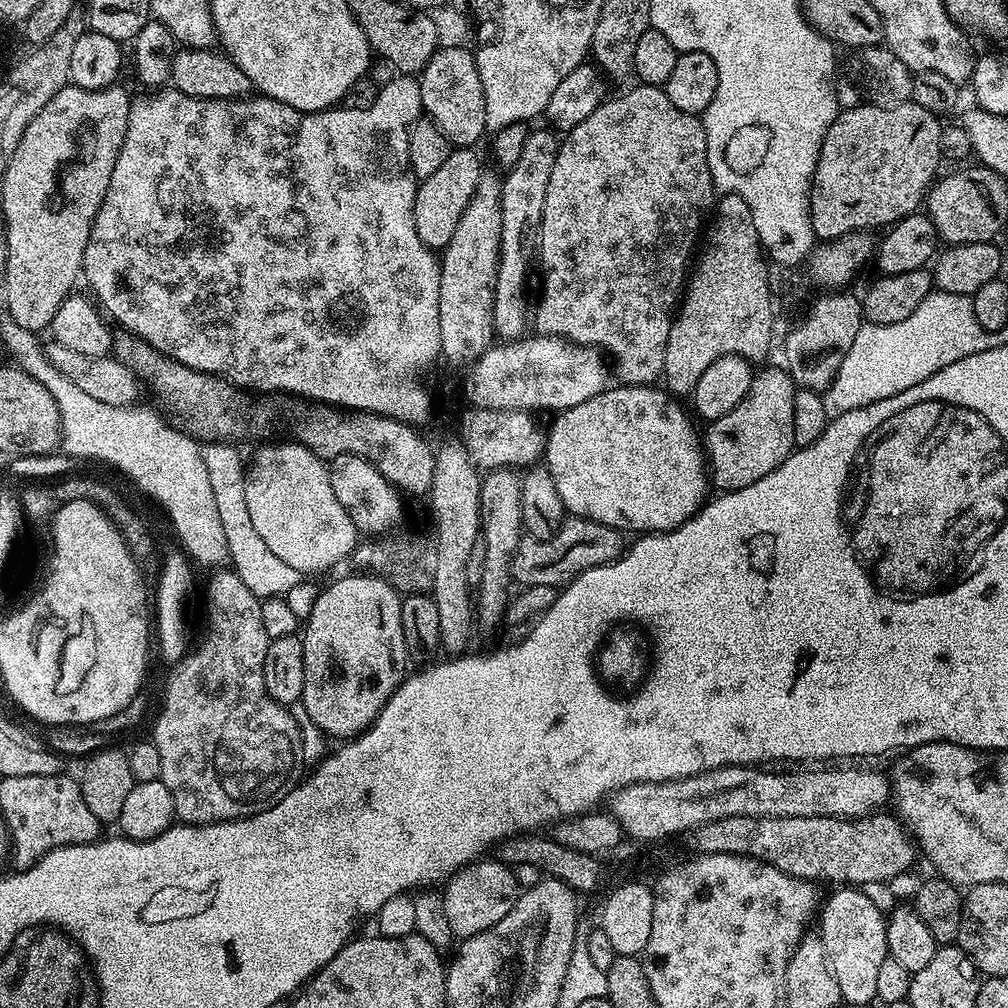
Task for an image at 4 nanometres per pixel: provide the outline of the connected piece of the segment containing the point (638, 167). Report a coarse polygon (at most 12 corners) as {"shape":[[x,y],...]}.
{"shape":[[605,99],[546,186],[537,333],[663,377],[718,191],[701,117]]}

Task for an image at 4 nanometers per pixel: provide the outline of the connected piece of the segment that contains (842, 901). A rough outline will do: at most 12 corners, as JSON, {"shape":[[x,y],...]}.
{"shape":[[856,886],[818,912],[841,1001],[876,1000],[886,916]]}

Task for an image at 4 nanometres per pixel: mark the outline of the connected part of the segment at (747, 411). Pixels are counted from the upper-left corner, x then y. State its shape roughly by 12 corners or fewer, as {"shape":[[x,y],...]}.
{"shape":[[757,371],[707,425],[710,480],[733,492],[794,451],[791,371]]}

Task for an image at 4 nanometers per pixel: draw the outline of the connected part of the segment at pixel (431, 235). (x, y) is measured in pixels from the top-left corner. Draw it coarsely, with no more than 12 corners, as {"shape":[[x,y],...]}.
{"shape":[[453,147],[419,181],[414,226],[443,250],[482,175],[472,148]]}

